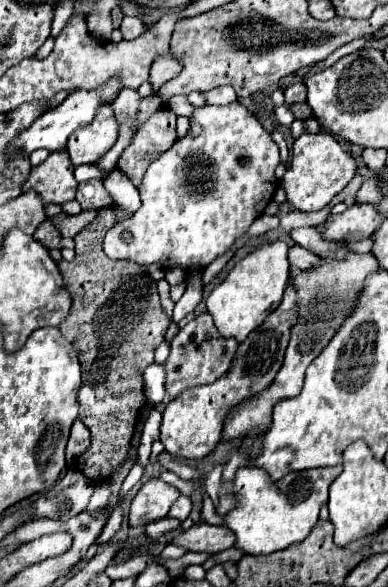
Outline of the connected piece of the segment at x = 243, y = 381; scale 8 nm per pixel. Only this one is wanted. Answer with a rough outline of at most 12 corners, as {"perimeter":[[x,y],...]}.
{"perimeter":[[293,268],[281,304],[229,372],[165,406],[171,456],[203,458],[235,404],[265,390],[297,322]]}

